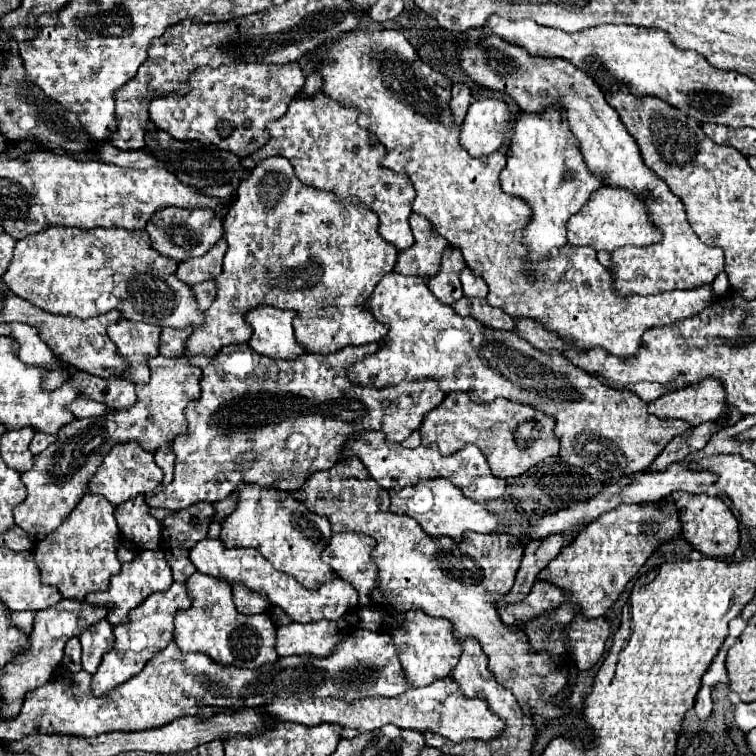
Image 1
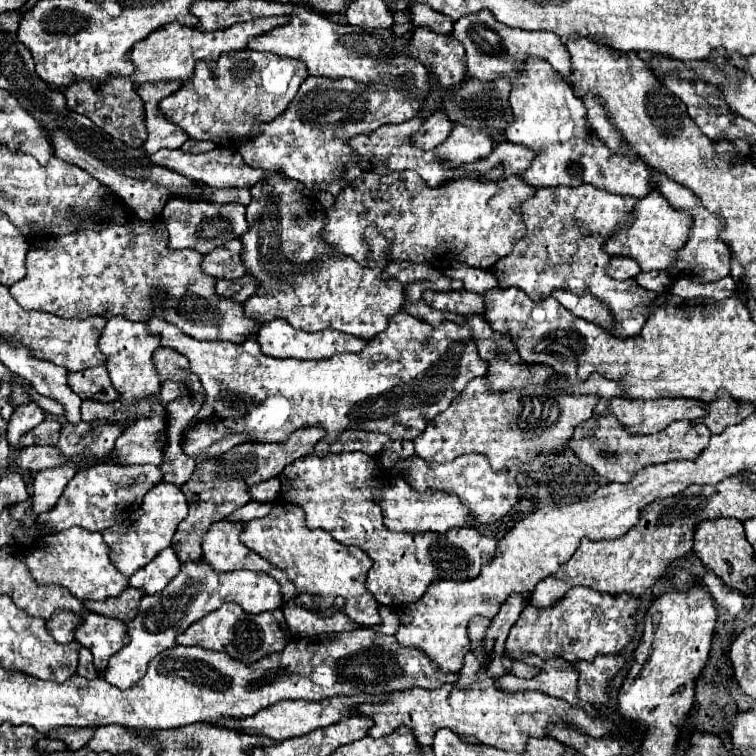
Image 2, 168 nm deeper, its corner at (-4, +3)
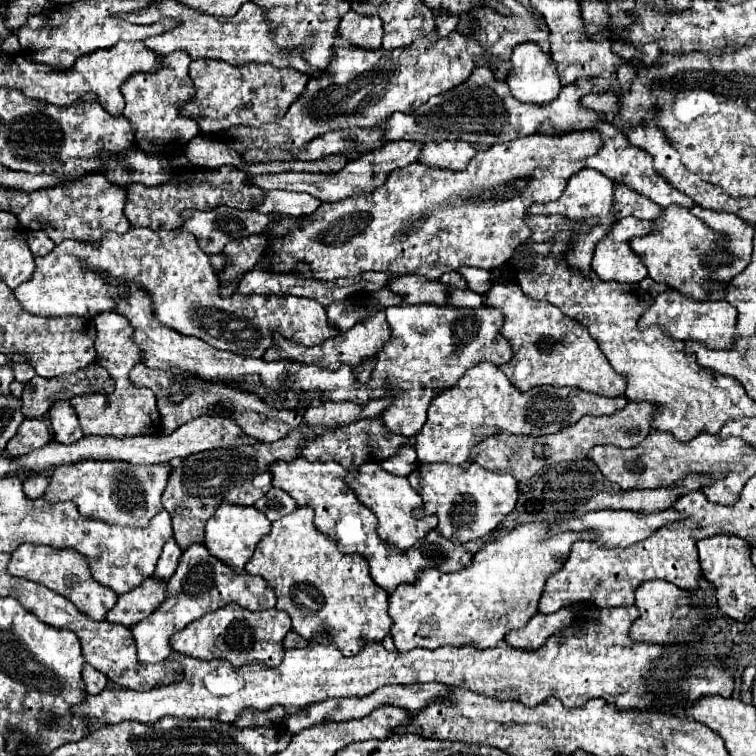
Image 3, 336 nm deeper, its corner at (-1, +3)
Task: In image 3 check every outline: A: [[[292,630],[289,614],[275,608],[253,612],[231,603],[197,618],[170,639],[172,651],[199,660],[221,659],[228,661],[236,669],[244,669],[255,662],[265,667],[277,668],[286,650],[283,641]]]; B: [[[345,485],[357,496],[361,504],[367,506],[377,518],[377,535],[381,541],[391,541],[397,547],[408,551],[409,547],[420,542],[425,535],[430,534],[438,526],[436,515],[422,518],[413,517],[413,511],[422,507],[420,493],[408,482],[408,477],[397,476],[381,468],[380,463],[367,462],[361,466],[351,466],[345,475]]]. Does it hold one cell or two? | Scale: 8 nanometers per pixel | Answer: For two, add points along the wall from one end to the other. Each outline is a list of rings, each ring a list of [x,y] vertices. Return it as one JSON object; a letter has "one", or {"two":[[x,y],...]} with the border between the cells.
{"A":"one","B":"one"}

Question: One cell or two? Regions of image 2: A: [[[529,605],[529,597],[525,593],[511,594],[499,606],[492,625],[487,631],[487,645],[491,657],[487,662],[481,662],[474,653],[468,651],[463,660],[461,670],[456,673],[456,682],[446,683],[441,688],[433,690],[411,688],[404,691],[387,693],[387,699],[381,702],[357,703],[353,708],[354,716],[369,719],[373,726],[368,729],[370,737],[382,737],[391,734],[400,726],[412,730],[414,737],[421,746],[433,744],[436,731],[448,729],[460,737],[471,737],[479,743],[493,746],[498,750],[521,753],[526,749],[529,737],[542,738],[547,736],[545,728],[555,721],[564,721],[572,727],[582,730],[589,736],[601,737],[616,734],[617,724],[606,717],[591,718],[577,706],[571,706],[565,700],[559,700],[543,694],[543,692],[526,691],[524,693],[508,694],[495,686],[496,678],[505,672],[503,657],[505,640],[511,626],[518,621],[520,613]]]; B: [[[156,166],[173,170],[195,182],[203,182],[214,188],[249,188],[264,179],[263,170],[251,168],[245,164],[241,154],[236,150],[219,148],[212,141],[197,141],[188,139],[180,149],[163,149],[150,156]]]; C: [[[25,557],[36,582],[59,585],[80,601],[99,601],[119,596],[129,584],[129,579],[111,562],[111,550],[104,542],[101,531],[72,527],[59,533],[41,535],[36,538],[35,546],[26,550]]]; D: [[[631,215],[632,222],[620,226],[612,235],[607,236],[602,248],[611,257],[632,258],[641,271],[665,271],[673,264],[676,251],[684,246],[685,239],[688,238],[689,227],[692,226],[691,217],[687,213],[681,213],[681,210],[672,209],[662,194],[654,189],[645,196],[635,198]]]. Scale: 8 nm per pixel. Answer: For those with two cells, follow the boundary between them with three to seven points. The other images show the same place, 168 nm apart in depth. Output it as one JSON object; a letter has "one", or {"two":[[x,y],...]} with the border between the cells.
{"A":"one","B":{"two":[[217,147],[200,153],[185,152],[179,149]]},"C":"one","D":"one"}

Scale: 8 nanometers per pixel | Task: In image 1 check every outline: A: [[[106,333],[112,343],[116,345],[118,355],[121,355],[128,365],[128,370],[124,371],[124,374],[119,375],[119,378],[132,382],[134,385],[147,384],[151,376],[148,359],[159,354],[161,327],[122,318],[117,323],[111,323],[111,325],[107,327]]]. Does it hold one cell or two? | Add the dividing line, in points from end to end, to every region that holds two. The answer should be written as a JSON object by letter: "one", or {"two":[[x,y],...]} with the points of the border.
{"A":"one"}

